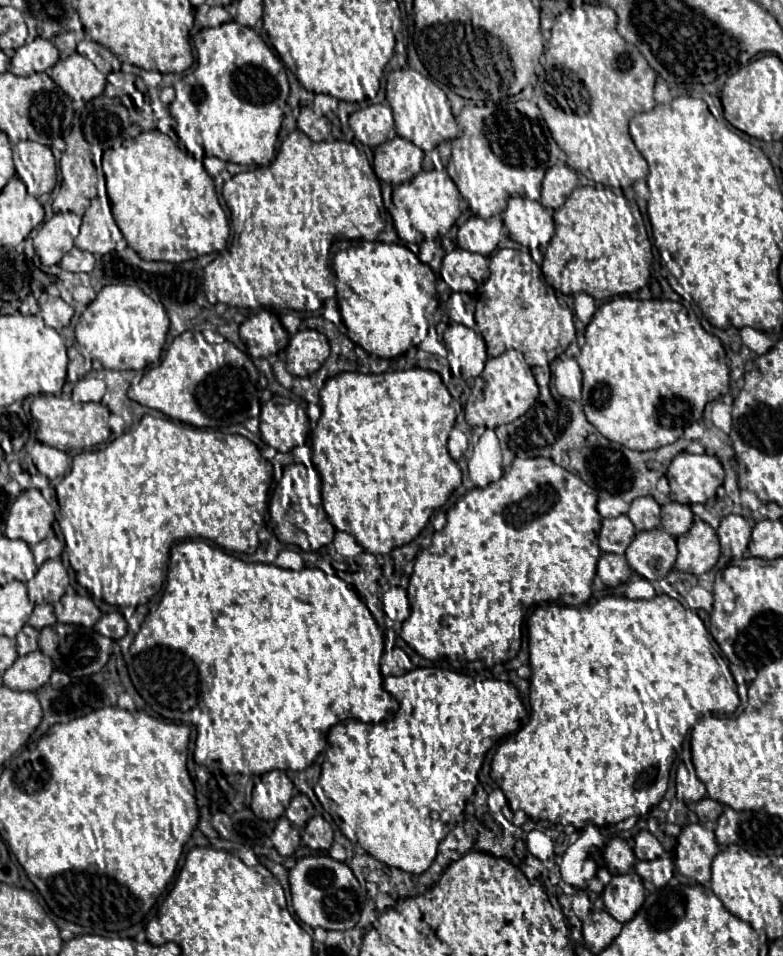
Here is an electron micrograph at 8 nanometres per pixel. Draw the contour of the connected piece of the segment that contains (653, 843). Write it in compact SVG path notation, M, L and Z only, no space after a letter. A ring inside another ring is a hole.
M641 830L635 836L635 856L637 860L655 860L663 856L663 846L649 830Z

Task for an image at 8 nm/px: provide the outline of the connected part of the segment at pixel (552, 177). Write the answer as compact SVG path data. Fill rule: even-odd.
M553 166L545 172L541 188L541 204L549 210L557 210L569 198L577 186L577 172L569 166Z

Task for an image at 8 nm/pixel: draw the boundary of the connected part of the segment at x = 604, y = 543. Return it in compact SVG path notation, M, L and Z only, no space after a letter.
M617 516L603 520L599 532L599 548L601 552L623 554L635 536L635 528L627 516Z

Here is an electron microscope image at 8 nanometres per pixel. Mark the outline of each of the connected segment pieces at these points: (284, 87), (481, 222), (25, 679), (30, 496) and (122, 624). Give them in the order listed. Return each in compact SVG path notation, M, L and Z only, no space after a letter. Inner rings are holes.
M227 22L219 28L203 28L193 38L193 44L197 50L197 68L175 84L175 100L169 104L178 136L175 143L202 162L206 157L217 156L225 162L235 164L269 166L275 156L277 134L283 120L283 106L287 104L289 96L285 66L255 30L239 26L237 22Z
M471 216L457 232L457 246L469 252L477 252L483 256L491 256L499 244L503 230L503 222L493 218Z
M41 650L19 656L13 666L3 674L3 684L11 690L37 690L49 682L53 662Z
M29 488L13 502L9 518L5 521L5 536L33 546L51 534L53 520L55 514L49 502L37 488Z
M114 611L103 614L94 628L103 636L117 640L127 633L127 621L120 612Z

